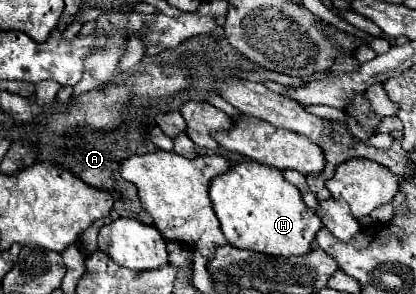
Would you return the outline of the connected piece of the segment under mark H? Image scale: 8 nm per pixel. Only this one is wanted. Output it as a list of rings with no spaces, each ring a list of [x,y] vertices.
[[[259,162],[235,164],[211,182],[213,210],[231,246],[249,248],[269,256],[303,256],[311,252],[317,230],[323,226],[319,216],[301,198],[301,192],[283,180],[281,170]]]

